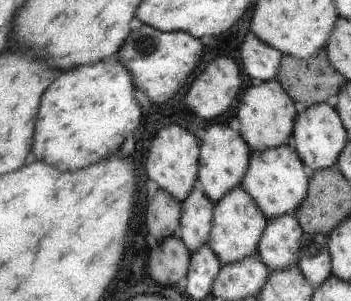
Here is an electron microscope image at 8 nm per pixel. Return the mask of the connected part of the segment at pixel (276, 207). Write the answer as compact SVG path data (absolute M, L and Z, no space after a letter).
M280 144L276 148L250 152L248 166L240 180L240 186L254 200L265 219L278 218L282 214L291 214L296 210L296 206L306 194L307 176L308 171L296 152L290 150L287 144Z

